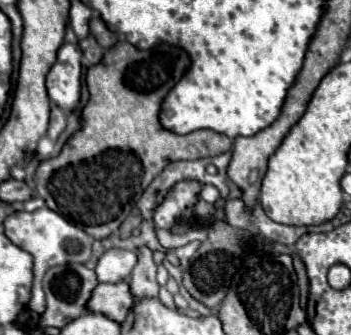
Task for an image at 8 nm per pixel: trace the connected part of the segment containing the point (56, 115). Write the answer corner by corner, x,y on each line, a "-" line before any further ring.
59,105
51,107
51,121
49,121
49,137
55,141
59,137
59,133
65,129
65,113
63,109
59,109

